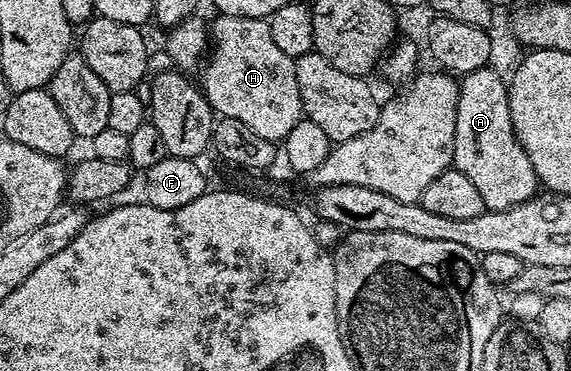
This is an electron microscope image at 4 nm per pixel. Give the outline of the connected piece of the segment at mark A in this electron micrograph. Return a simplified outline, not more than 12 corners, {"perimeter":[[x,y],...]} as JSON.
{"perimeter":[[461,76],[452,167],[488,211],[539,194],[507,80]]}

